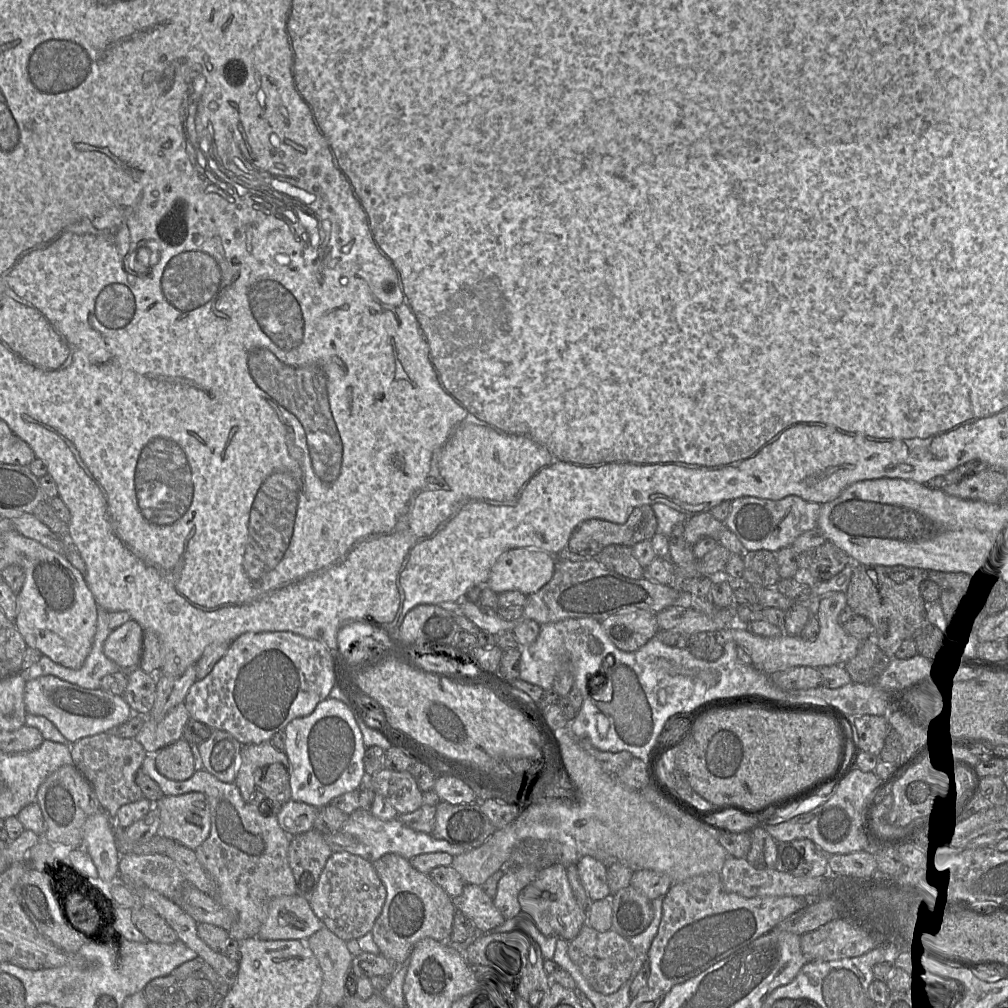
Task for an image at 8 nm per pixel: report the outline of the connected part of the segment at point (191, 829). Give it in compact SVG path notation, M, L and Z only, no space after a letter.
M202 792L163 796L157 805L160 816L159 834L196 850L211 831L208 798Z

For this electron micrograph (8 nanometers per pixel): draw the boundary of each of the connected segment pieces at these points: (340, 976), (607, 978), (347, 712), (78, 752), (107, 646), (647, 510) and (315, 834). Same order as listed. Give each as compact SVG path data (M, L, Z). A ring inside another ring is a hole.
M324 926L307 939L307 946L322 971L322 985L316 1005L339 1005L347 996L345 982L354 957L346 941Z
M585 924L568 945L568 955L589 985L597 992L615 993L628 980L636 960L636 952L628 939L613 930L599 932Z
M328 697L319 702L310 715L290 721L284 731L284 753L290 764L291 800L321 808L342 794L358 790L365 781L363 757L366 747L354 714L345 703Z
M114 732L99 733L94 736L84 737L71 746L73 765L92 786L101 809L114 819L118 809L128 803L136 802L144 798L144 795L135 783L135 775L141 768L144 758L148 753L134 738L121 738Z
M131 619L111 631L104 642L103 651L107 658L119 665L123 671L130 671L139 666L144 629Z
M642 505L622 524L601 519L581 522L573 530L566 549L579 555L597 556L609 545L632 547L643 540L651 540L656 533L656 515L651 505Z
M315 829L291 836L287 857L297 895L310 901L332 853L323 834Z

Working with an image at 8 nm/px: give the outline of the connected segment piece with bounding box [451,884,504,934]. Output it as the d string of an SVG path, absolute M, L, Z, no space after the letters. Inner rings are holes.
M466 884L459 896L451 898L456 911L462 912L477 932L494 933L504 925L493 899L488 897L481 886Z

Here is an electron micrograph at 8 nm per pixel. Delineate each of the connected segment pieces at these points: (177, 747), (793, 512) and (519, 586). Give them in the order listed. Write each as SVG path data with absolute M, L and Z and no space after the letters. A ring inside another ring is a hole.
M179 739L155 753L155 765L161 775L173 781L187 780L196 772L191 745L185 739Z
M796 495L780 500L743 496L732 500L730 513L724 524L739 538L745 551L777 552L791 546L802 533L818 526L821 507L821 504L806 501Z
M514 548L498 558L486 585L497 594L520 591L528 596L551 580L554 569L554 555L539 548Z

